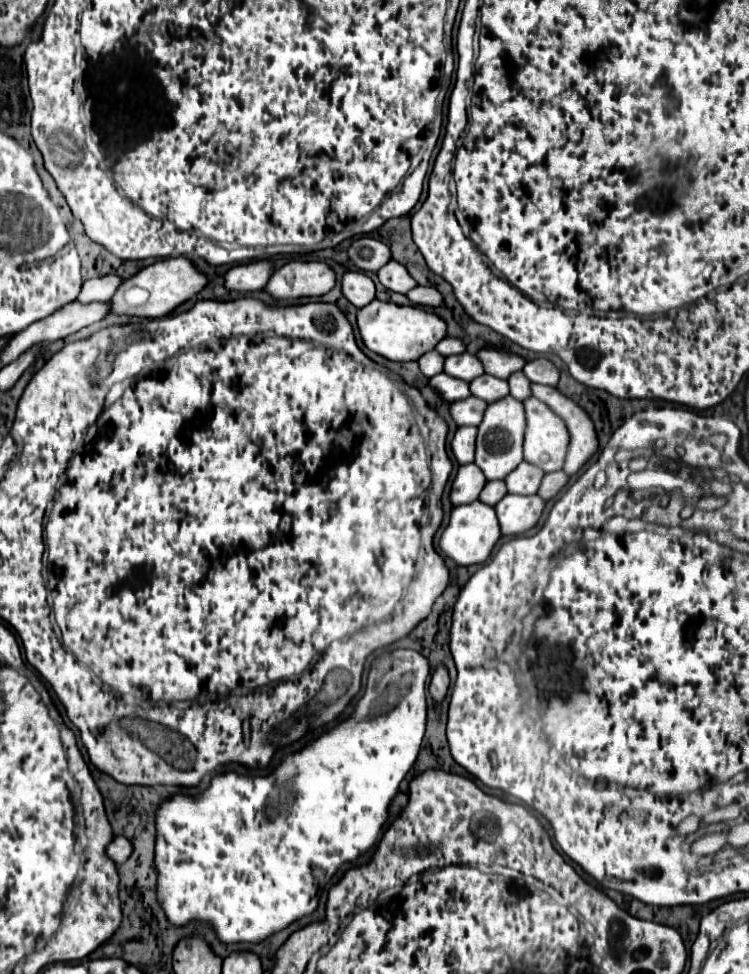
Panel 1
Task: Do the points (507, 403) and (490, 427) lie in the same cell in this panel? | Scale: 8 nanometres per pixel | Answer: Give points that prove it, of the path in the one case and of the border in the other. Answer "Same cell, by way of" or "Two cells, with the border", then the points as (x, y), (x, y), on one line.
Same cell, by way of (497, 415)

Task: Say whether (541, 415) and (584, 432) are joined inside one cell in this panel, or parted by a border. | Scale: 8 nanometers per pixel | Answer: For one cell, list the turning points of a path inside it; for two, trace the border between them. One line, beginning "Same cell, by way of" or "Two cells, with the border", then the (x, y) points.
Two cells, with the border (532, 397), (544, 402), (566, 424), (569, 441), (562, 470)

